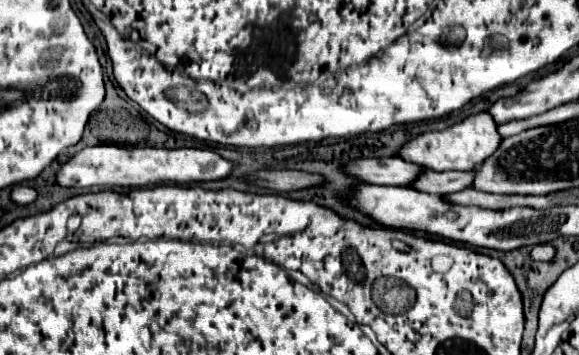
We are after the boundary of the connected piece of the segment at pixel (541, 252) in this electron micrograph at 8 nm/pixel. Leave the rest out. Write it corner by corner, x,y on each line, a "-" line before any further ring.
536,245
530,251
530,257
532,257
532,261
552,261
554,247
552,245

